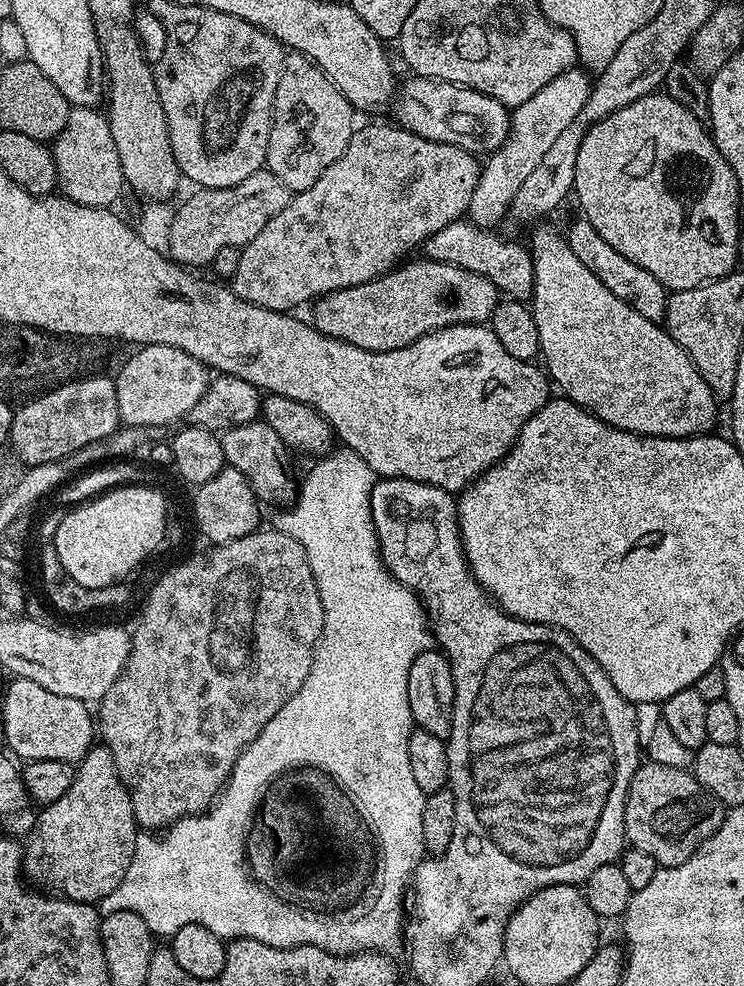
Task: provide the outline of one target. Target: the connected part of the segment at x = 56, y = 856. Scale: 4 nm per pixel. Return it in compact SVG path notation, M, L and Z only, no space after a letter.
M103 746L90 749L79 764L75 765L70 790L66 790L66 794L62 794L58 802L43 805L39 811L40 817L37 818L28 841L25 839L22 844L23 875L33 885L41 884L36 886L49 893L59 894L66 900L95 905L106 898L106 894L110 894L110 890L114 890L114 886L122 882L126 870L130 870L130 858L134 858L138 835L134 806L130 802L126 786L120 781L110 750Z

